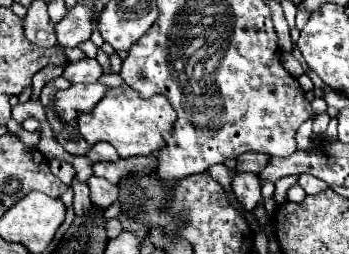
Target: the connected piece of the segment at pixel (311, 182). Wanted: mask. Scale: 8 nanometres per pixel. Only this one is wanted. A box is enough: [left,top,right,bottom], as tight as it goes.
[297,174,327,194]

